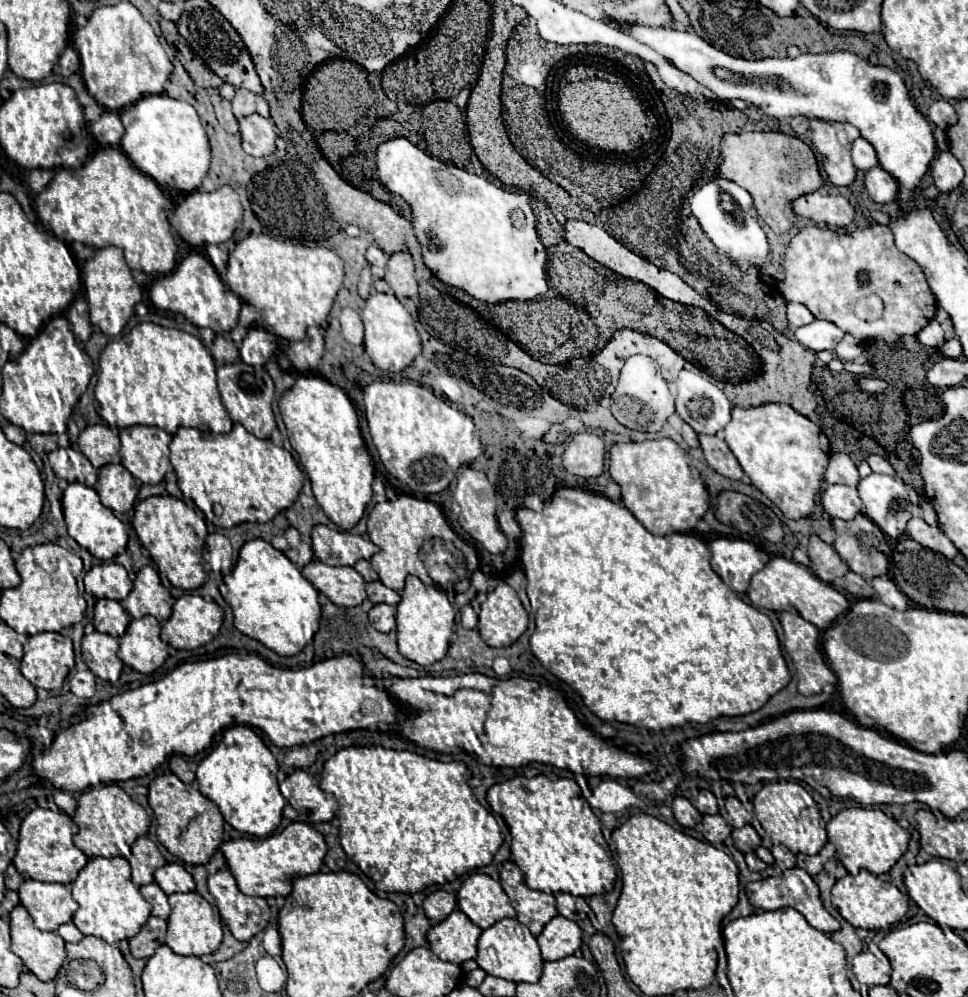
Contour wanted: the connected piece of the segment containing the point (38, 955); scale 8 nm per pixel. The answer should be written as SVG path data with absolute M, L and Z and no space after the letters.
M16 905L10 913L10 935L12 935L12 953L16 953L24 965L40 979L40 981L52 981L56 977L56 973L60 971L64 959L66 959L66 951L64 951L64 941L68 943L76 943L80 941L84 935L78 931L78 927L74 923L64 923L60 925L60 929L56 933L46 933L46 931L38 931L28 915L28 911L22 905Z

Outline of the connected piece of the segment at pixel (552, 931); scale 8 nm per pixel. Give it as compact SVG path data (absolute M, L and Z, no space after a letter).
M556 915L538 937L544 961L558 961L568 955L574 955L580 943L582 943L582 929L562 915Z

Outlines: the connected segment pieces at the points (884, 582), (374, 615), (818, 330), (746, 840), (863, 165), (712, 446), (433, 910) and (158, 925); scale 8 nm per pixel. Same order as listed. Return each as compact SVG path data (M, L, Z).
M876 577L876 579L872 579L872 587L876 591L876 597L882 603L886 603L888 607L894 607L898 611L906 611L908 609L908 597L894 585L892 579Z
M386 603L374 605L368 613L368 619L370 619L370 625L382 633L390 633L396 629L396 609Z
M812 321L810 325L804 325L800 329L794 331L796 341L800 341L802 345L806 345L812 351L834 351L834 347L838 345L838 341L844 337L844 331L840 327L836 327L830 321Z
M744 825L742 828L732 829L731 837L736 849L742 853L750 853L755 851L760 845L760 836L752 825Z
M858 137L852 145L852 161L860 171L870 171L872 167L878 165L878 155L866 139Z
M698 435L698 439L700 439L700 447L704 451L704 457L712 469L716 469L720 475L724 475L728 479L744 481L746 475L744 475L742 467L738 467L738 459L734 459L734 453L726 445L726 441L722 441L716 435L714 437Z
M434 891L424 899L424 911L432 925L444 921L456 909L456 895L448 891Z
M150 917L148 923L142 927L142 931L130 939L130 951L138 959L148 959L154 955L154 951L164 945L164 937L167 933L167 921Z

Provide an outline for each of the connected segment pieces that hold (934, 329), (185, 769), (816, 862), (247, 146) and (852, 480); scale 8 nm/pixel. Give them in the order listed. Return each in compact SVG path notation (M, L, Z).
M930 321L920 333L918 333L918 341L924 345L924 347L940 347L944 343L944 331L940 327L938 321Z
M174 755L174 757L170 759L170 769L172 769L172 773L174 773L182 783L194 783L194 779L196 779L194 773L190 771L186 759L180 757L180 755Z
M800 853L798 855L798 867L814 877L814 875L818 875L822 871L822 861L820 861L818 855L804 855L804 853Z
M252 113L248 117L242 117L238 125L240 125L240 135L242 135L242 149L248 155L264 157L264 155L274 153L276 125L270 119L264 119L258 113Z
M834 453L830 457L828 469L826 469L826 483L844 483L850 487L856 487L860 481L858 469L852 463L852 459L846 453Z

